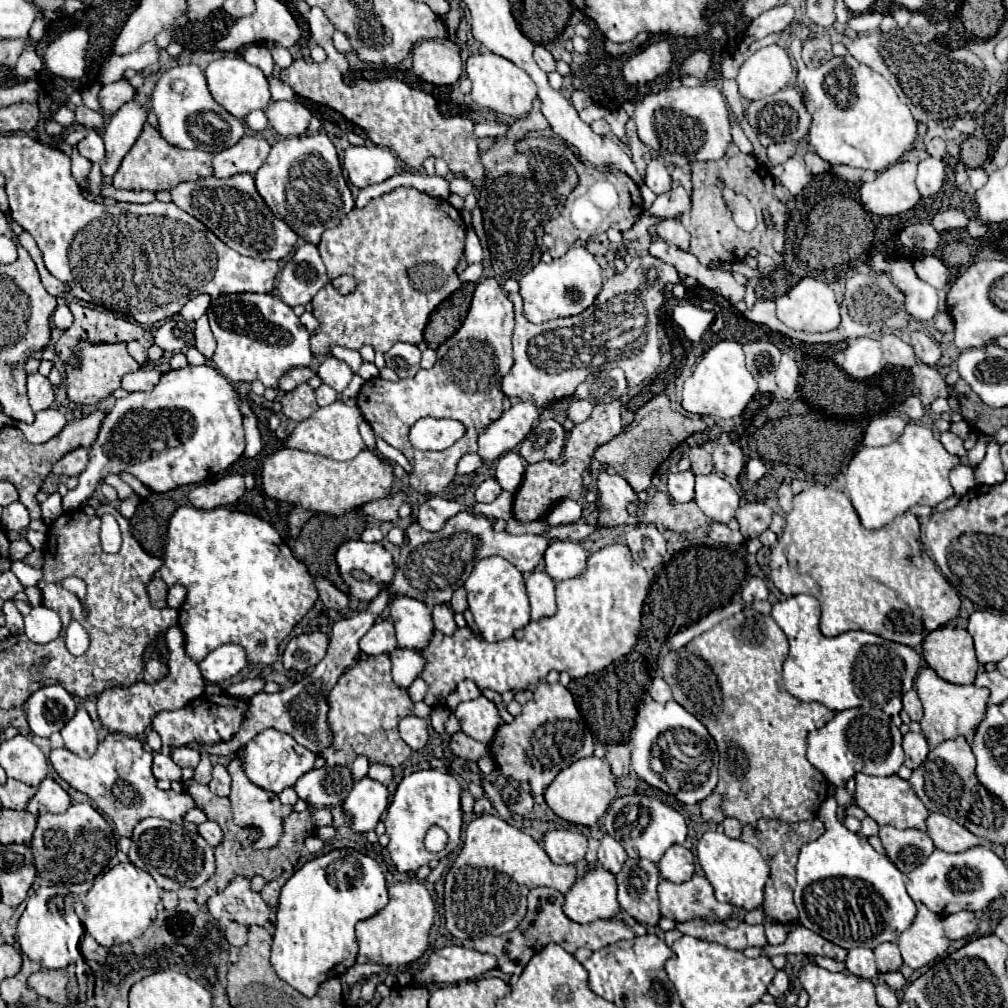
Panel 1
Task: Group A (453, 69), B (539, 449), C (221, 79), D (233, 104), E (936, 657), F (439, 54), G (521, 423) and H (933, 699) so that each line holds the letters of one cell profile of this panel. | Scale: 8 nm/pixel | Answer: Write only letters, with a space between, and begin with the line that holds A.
A F
B
C D
E
G
H

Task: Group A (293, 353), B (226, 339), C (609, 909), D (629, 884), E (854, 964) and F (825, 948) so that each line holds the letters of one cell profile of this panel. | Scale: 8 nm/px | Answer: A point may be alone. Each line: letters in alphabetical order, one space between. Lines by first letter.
A B
C
D
E
F

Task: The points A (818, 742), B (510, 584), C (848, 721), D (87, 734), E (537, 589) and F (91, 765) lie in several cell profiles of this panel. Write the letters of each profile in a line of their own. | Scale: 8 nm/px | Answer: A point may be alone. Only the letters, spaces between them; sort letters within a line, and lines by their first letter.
A C
B
D
E
F

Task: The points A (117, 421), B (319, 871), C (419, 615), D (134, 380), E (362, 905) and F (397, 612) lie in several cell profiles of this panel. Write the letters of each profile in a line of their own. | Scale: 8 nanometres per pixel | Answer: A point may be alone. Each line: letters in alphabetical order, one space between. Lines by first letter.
A
B E
C F
D

